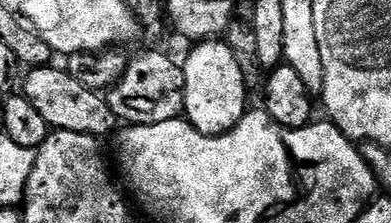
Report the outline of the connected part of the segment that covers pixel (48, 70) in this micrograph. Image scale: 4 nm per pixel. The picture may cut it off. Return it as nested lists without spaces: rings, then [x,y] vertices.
[[[43,66],[29,69],[25,73],[26,81],[23,82],[21,88],[28,98],[28,102],[32,102],[32,106],[36,106],[36,110],[40,110],[44,122],[48,122],[51,129],[59,132],[88,134],[95,138],[103,138],[102,136],[108,135],[110,131],[113,133],[116,121],[105,95],[88,90],[61,67],[54,67]]]

